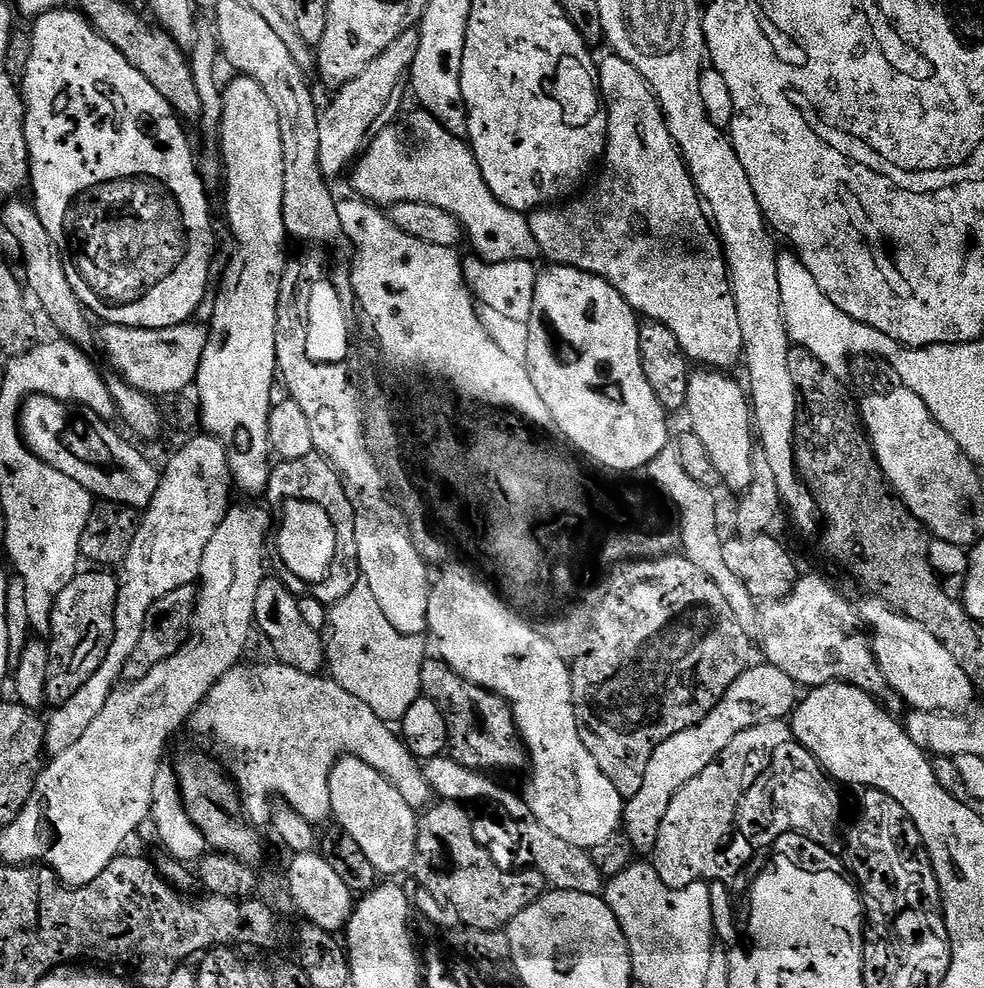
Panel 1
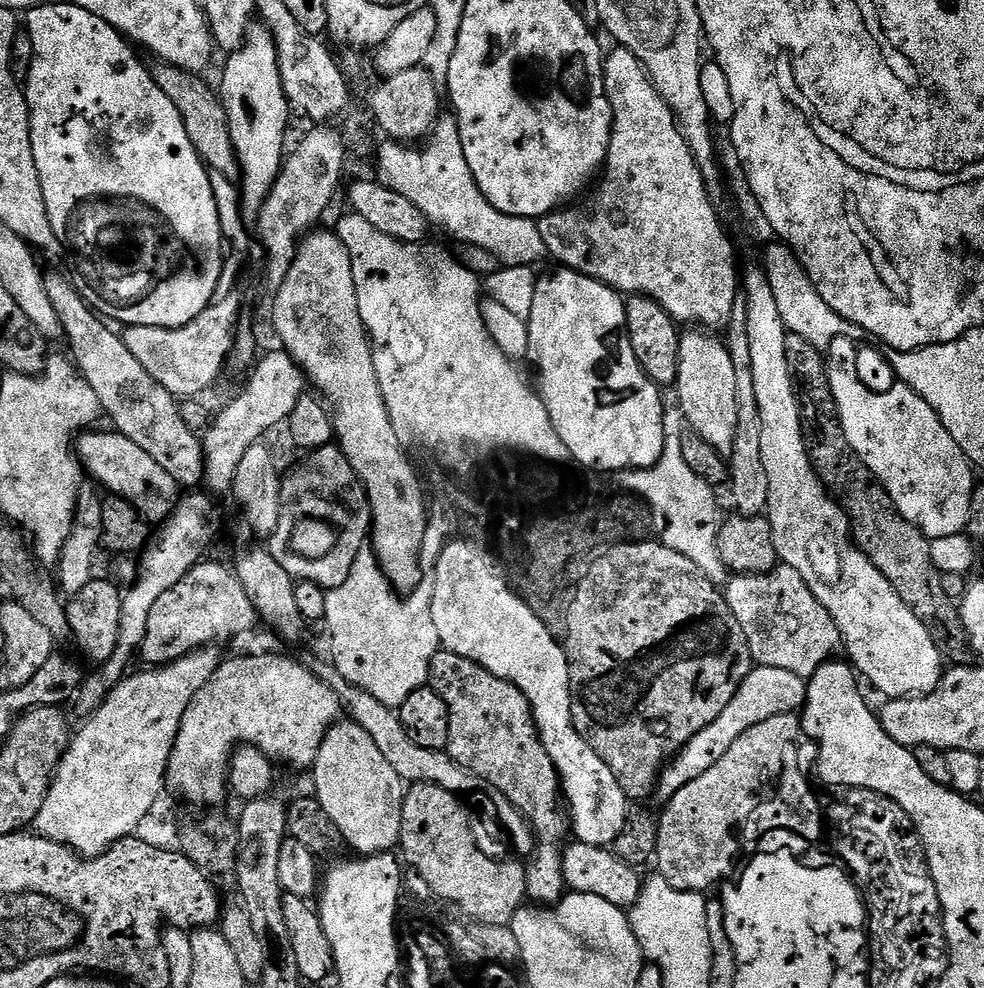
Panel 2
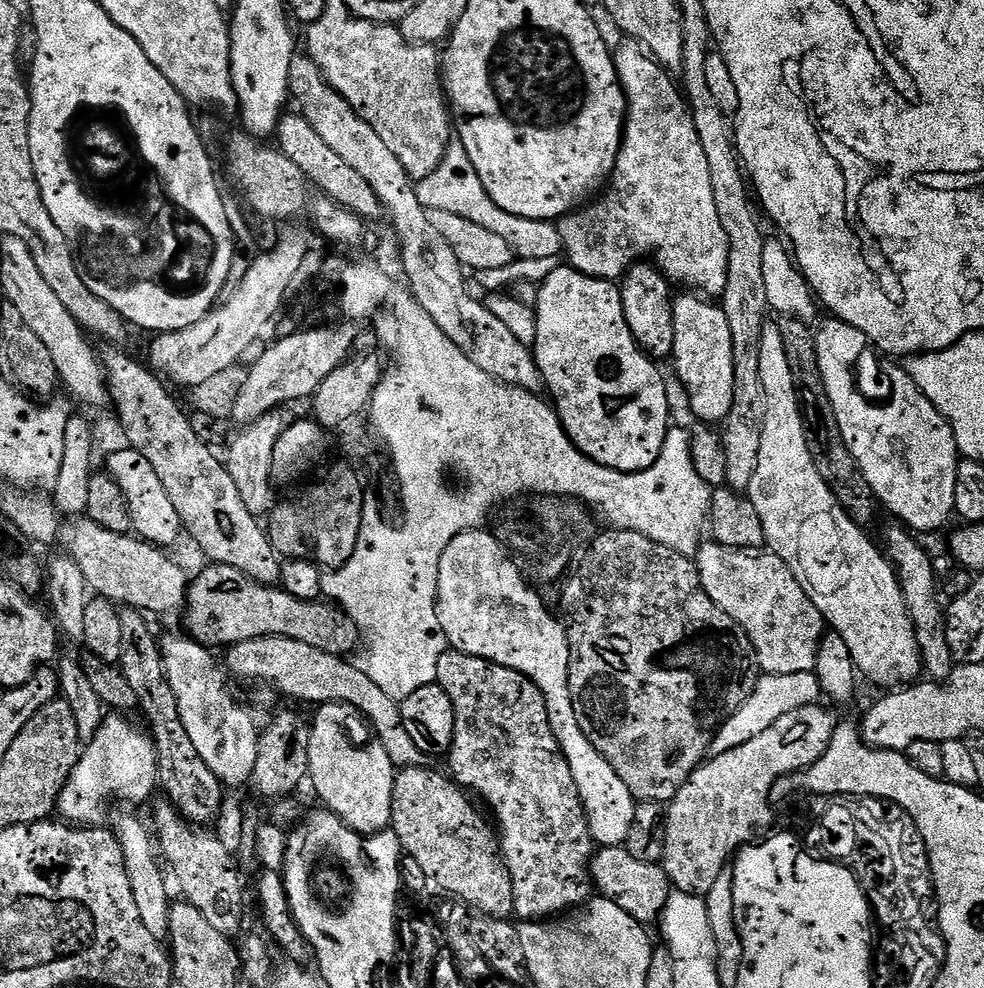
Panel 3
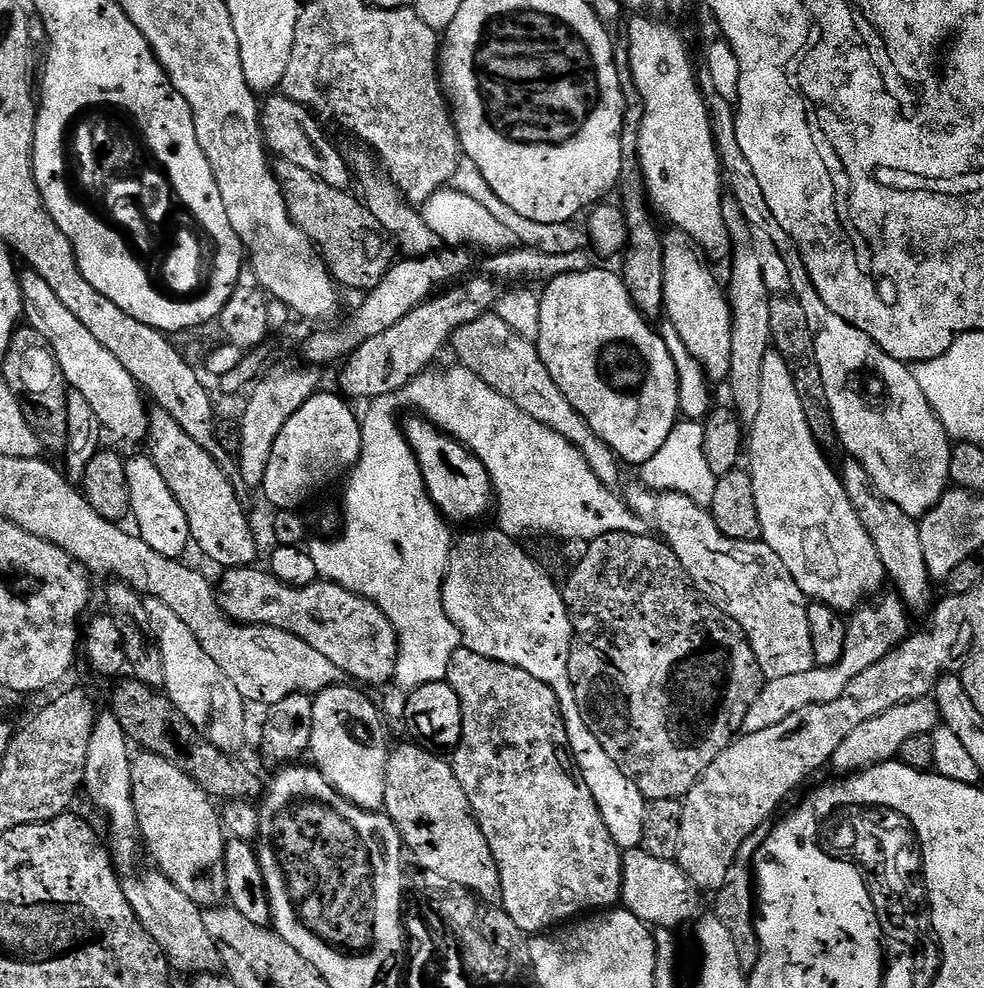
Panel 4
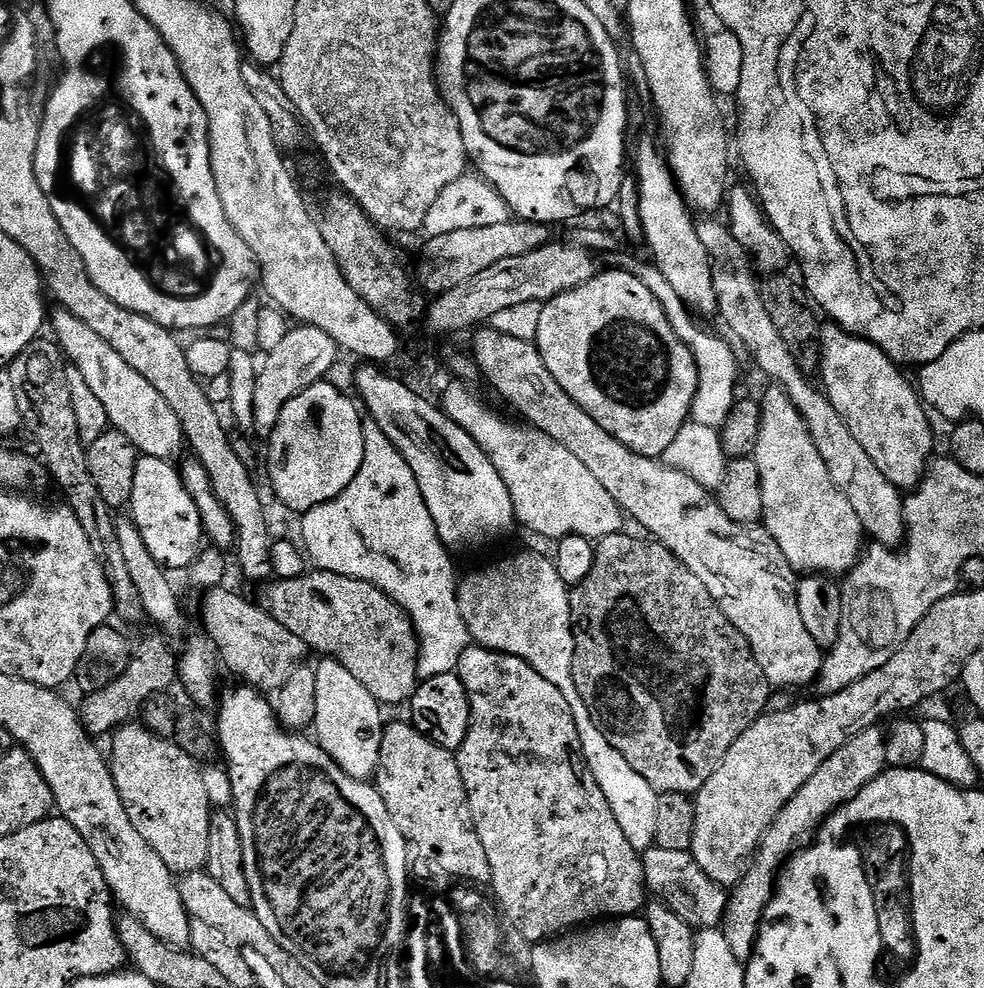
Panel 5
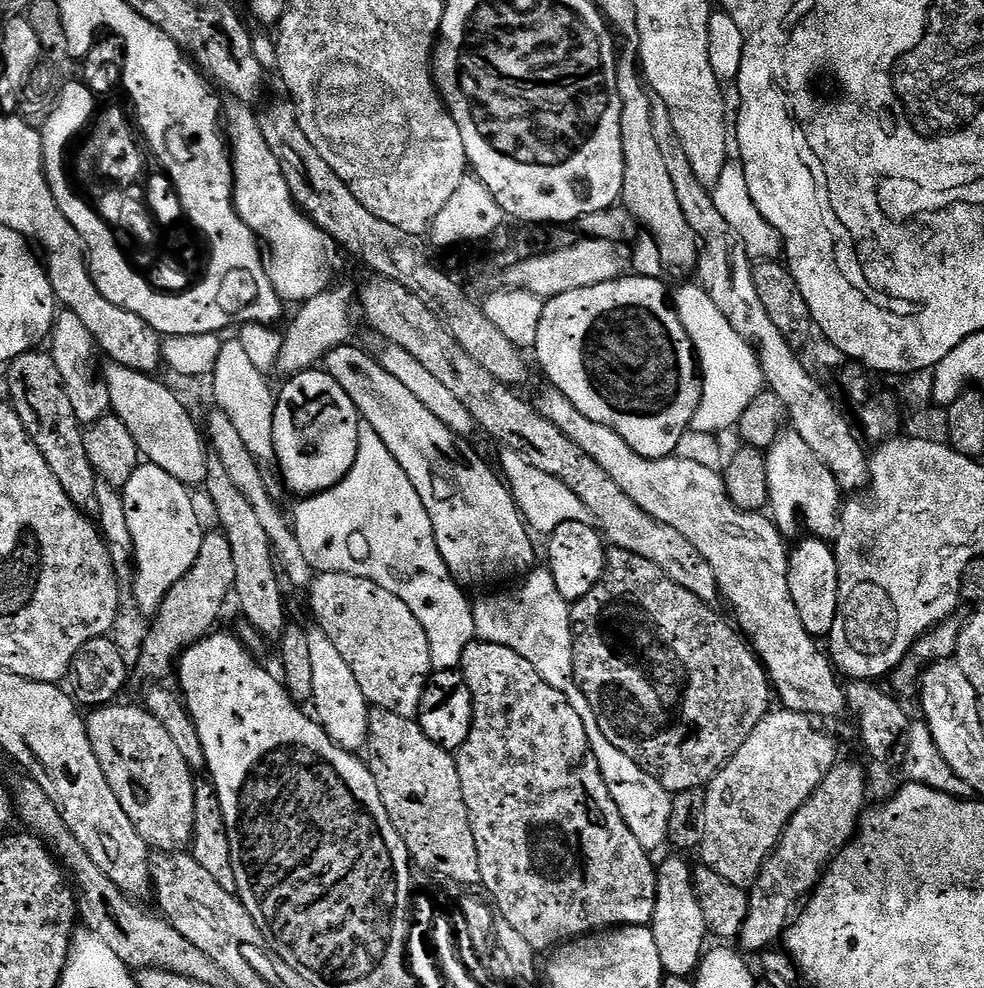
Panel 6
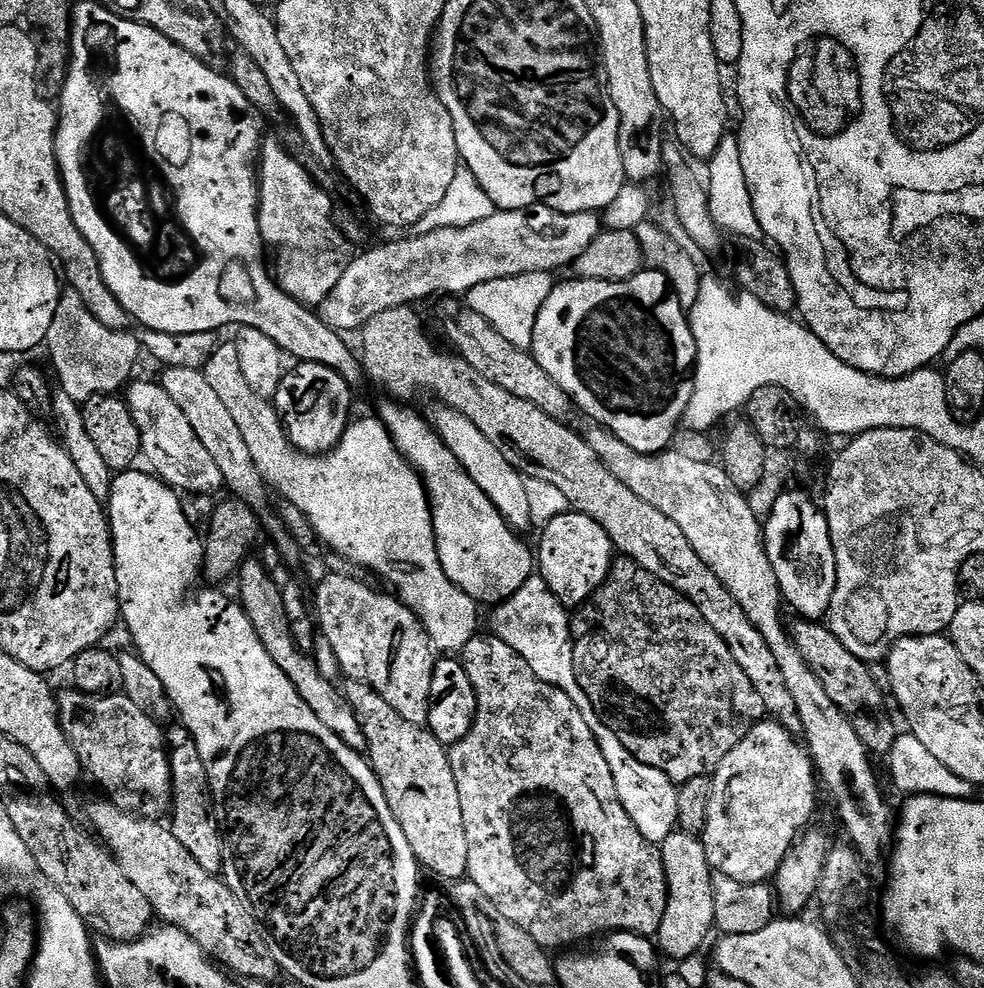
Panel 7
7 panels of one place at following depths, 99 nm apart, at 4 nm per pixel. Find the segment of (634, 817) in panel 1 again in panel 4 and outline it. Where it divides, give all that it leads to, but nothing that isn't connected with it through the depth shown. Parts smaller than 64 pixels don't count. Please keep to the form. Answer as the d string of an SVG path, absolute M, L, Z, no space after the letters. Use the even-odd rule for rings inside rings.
M884 595L871 597L847 621L849 642L837 664L817 666L798 674L786 674L786 678L767 681L754 706L750 706L750 714L746 714L743 735L758 734L758 730L770 730L770 726L778 726L778 722L790 718L790 714L798 714L798 710L806 710L806 706L822 706L826 702L834 702L834 698L841 696L846 686L850 686L850 682L858 678L858 674L862 674L862 670L870 670L870 666L882 662L888 652L894 651L909 635L910 613L899 596Z

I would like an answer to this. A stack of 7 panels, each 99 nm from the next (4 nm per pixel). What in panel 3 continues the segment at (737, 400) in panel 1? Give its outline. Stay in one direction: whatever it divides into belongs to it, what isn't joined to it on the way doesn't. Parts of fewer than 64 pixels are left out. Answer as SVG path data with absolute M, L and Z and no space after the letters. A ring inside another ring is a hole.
M700 294L684 295L688 296L677 295L672 301L672 309L674 310L674 350L672 351L671 359L676 360L676 372L680 375L680 380L684 383L685 390L688 391L688 404L692 407L693 414L696 415L695 419L716 426L728 417L730 406L734 406L734 342L730 342L730 322L726 322L726 314L719 303L713 302Z

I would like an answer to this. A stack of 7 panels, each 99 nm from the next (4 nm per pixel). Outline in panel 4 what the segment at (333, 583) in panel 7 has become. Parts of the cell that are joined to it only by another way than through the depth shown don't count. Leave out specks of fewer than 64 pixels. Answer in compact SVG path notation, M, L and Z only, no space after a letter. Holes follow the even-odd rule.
M233 566L223 573L220 584L218 583L218 599L220 608L232 620L239 624L257 624L281 628L306 642L306 646L314 646L318 654L330 658L338 670L342 670L345 677L352 676L361 685L364 684L389 684L393 683L396 675L396 659L398 658L398 638L390 618L382 614L382 610L374 602L354 594L337 584L315 582L304 588L292 588L279 581L268 570L260 566Z

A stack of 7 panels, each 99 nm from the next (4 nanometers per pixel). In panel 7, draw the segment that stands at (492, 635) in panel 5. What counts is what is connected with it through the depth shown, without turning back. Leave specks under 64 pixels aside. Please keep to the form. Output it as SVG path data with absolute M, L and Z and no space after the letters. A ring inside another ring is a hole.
M542 578L528 580L526 586L518 590L518 594L514 594L506 603L499 605L495 612L495 635L523 658L542 682L552 684L570 694L574 706L578 706L578 710L588 720L588 725L594 730L599 729L602 721L597 716L590 698L582 690L580 677L576 675L574 628L568 625L569 609L556 599L547 582ZM600 734L597 735L596 741L602 754L606 754L606 762L610 762L610 774L614 774L614 786L618 790L626 814L630 814L634 826L638 826L642 838L646 838L649 844L653 846L663 844L664 840L670 838L678 828L680 793L677 785L660 770L638 763L630 754L630 750L626 750L626 746L618 742L616 736Z

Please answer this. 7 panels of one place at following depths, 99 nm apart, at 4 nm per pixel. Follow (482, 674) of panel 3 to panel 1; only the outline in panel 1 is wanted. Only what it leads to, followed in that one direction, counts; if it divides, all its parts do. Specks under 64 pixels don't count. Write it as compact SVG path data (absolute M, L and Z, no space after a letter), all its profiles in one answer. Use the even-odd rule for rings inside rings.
M428 658L422 666L420 691L442 710L448 731L448 752L463 768L495 773L495 768L512 772L529 763L528 749L524 746L511 706L498 694L462 678L445 660Z

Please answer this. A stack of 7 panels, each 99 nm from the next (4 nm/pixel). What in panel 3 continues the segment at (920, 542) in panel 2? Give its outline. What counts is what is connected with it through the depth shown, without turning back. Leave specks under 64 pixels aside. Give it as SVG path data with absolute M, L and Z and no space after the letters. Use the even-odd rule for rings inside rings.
M783 315L777 324L782 336L782 344L786 349L786 359L790 361L790 374L794 374L796 397L800 400L800 413L804 419L806 446L810 446L810 458L814 458L814 466L818 466L818 474L822 474L826 486L830 486L830 490L847 510L848 515L857 524L868 526L876 508L878 512L878 501L872 495L866 478L858 470L858 462L854 462L842 438L842 430L838 430L838 422L834 418L830 398L826 394L823 382L820 381L820 373L816 366L815 331L805 321L792 316Z

